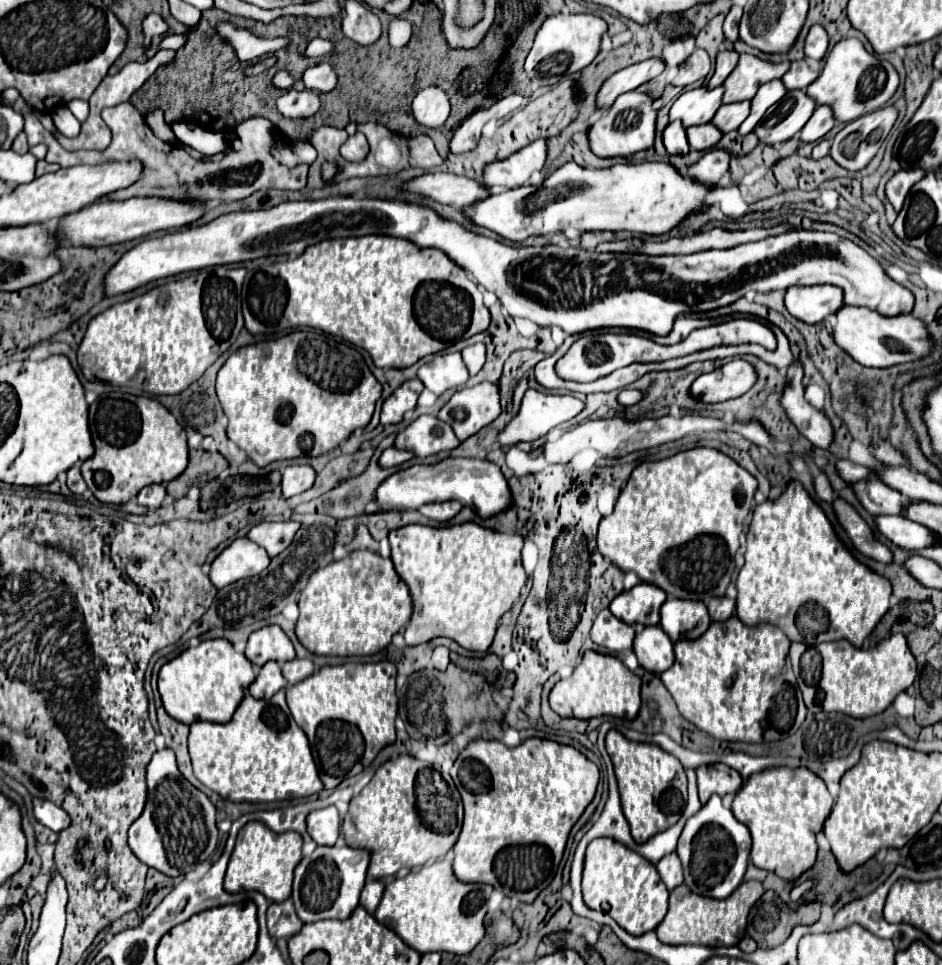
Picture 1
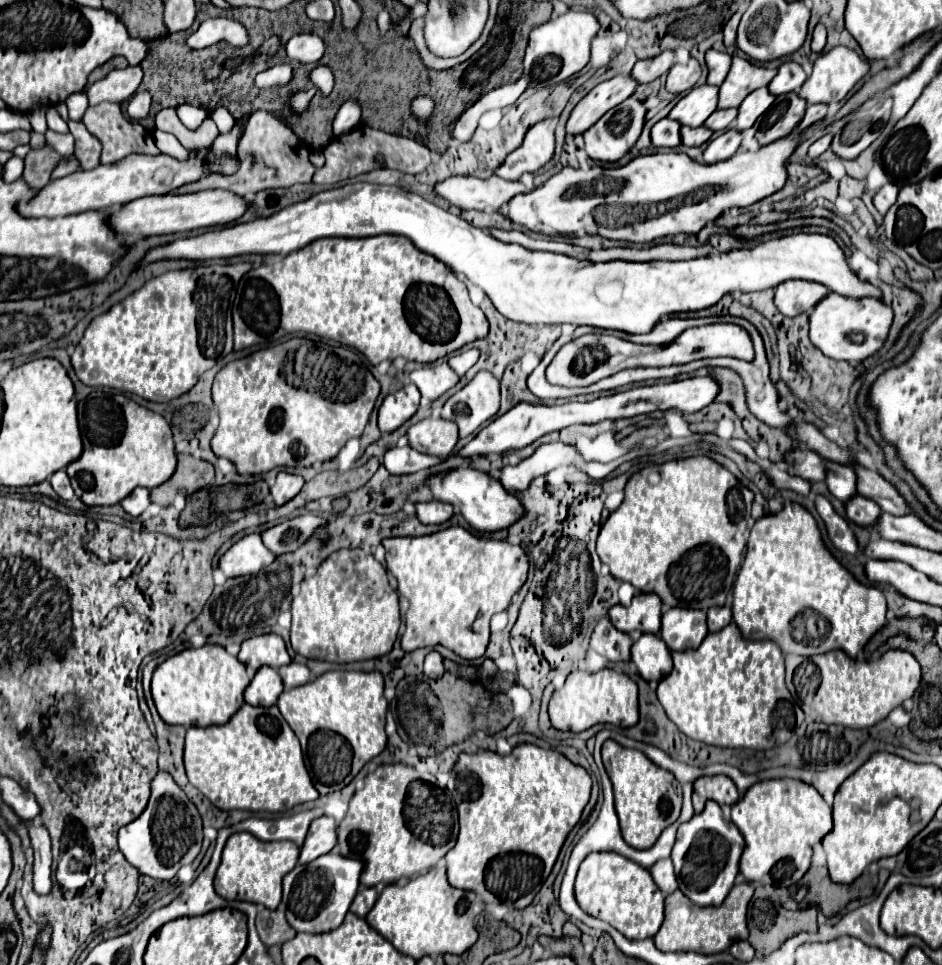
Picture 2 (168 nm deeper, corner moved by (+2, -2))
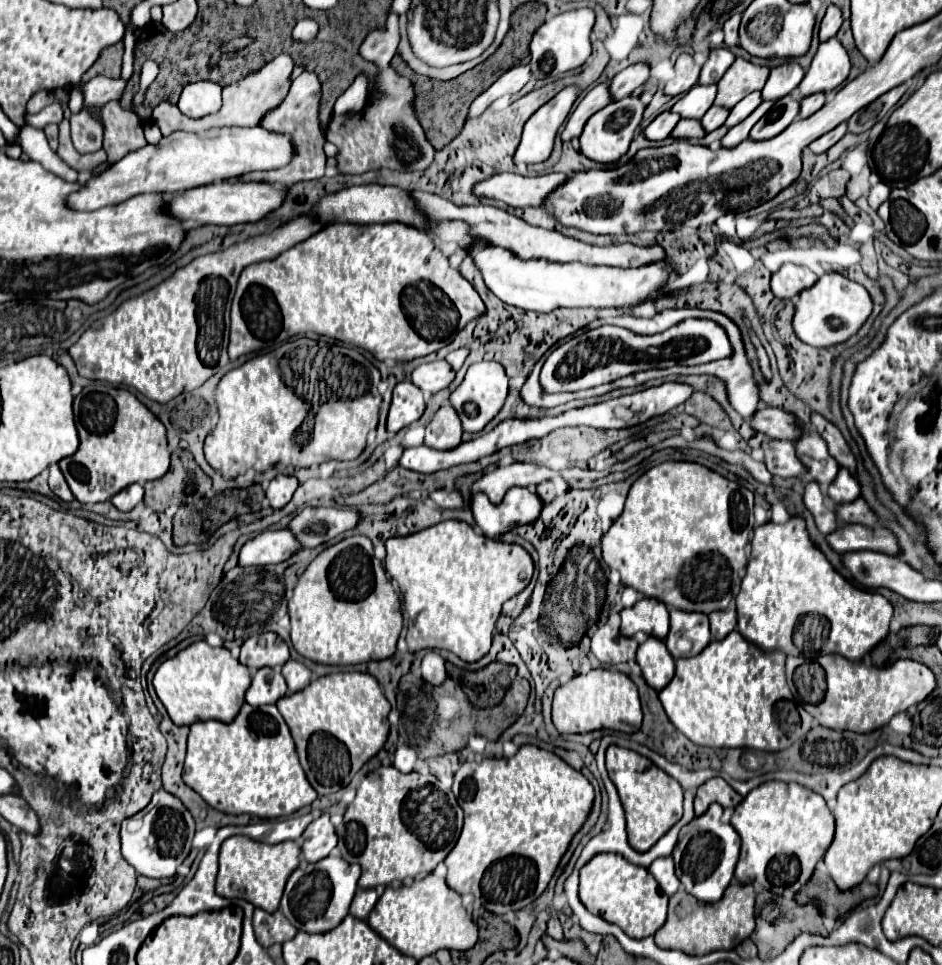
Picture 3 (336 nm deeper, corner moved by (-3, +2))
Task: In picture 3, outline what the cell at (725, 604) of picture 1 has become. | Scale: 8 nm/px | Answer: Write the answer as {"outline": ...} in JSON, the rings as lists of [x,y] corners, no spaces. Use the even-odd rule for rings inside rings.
{"outline":[[[735,610],[713,612],[713,614],[709,614],[709,622],[711,622],[711,636],[713,636],[713,640],[723,640],[729,632],[733,632],[737,628]]]}

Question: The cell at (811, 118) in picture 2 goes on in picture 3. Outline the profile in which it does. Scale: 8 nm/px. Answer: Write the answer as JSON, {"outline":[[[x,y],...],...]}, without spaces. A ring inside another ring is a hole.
{"outline":[[[823,92],[805,96],[805,98],[801,98],[801,102],[799,102],[799,116],[801,116],[801,118],[809,118],[809,116],[811,116],[813,112],[817,112],[823,104],[825,104],[825,94],[823,94]]]}

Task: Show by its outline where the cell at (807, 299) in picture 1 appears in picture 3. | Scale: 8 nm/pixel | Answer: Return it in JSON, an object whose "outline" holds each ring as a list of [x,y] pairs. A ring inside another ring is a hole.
{"outline":[[[783,264],[771,276],[771,286],[773,286],[773,294],[777,298],[795,298],[797,292],[811,288],[811,284],[815,284],[815,280],[817,280],[817,276],[809,268],[797,266],[797,264]]]}

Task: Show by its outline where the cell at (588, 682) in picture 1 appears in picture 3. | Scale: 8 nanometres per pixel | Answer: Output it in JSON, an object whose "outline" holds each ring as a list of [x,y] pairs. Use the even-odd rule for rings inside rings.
{"outline":[[[591,670],[559,686],[553,696],[553,724],[561,734],[585,734],[593,730],[617,730],[633,734],[641,728],[641,702],[637,686],[623,674],[613,670]]]}

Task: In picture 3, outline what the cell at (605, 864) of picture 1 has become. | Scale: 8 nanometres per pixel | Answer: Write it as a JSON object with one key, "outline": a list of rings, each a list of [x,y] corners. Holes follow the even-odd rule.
{"outline":[[[597,854],[581,868],[579,898],[591,914],[617,924],[629,938],[653,936],[665,924],[669,900],[647,868],[629,864],[617,854]]]}

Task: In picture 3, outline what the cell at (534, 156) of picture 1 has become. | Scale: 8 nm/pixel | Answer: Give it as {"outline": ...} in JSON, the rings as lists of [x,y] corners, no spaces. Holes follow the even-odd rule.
{"outline":[[[577,86],[563,88],[527,120],[521,144],[515,152],[515,164],[545,162],[549,158],[557,130],[567,118],[573,102],[577,100],[577,94],[579,94]]]}

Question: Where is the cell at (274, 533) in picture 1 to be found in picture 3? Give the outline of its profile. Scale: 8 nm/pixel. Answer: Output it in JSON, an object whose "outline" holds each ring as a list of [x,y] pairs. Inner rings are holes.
{"outline":[[[303,508],[289,524],[303,548],[315,548],[339,536],[345,530],[353,530],[359,522],[359,512],[349,508]]]}

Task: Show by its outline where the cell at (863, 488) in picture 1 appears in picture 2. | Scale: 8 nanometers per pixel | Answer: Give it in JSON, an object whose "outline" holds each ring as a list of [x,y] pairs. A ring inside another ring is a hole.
{"outline":[[[836,464],[836,470],[828,472],[826,484],[828,484],[828,490],[842,502],[848,502],[850,498],[854,498],[858,494],[858,490],[856,490],[856,484],[858,484],[856,482],[856,472],[850,466]]]}

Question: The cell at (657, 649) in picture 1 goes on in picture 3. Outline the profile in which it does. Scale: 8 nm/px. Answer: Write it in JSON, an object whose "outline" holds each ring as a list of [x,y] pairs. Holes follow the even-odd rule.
{"outline":[[[651,636],[639,646],[637,664],[641,666],[645,682],[657,692],[665,688],[675,674],[675,660],[665,648],[665,642]]]}

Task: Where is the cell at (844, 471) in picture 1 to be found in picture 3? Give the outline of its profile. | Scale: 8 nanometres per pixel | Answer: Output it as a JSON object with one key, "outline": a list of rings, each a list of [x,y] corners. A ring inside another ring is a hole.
{"outline":[[[769,438],[761,444],[761,448],[765,452],[765,466],[773,476],[793,478],[793,476],[805,474],[805,466],[795,456],[793,442]]]}

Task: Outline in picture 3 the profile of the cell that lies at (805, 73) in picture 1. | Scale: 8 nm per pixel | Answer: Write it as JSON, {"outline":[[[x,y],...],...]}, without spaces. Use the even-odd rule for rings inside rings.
{"outline":[[[785,62],[777,68],[771,68],[771,74],[767,78],[767,84],[761,90],[763,100],[779,100],[785,94],[789,94],[791,90],[795,90],[799,86],[799,82],[803,80],[805,70],[797,64],[797,62]]]}

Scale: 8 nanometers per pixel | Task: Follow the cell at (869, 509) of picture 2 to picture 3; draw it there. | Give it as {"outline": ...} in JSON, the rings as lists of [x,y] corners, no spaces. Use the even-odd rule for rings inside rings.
{"outline":[[[839,468],[835,480],[829,484],[829,490],[827,490],[829,498],[833,498],[837,504],[845,502],[845,500],[855,500],[859,498],[861,490],[859,490],[859,484],[857,480],[851,476],[851,472],[847,468]]]}

